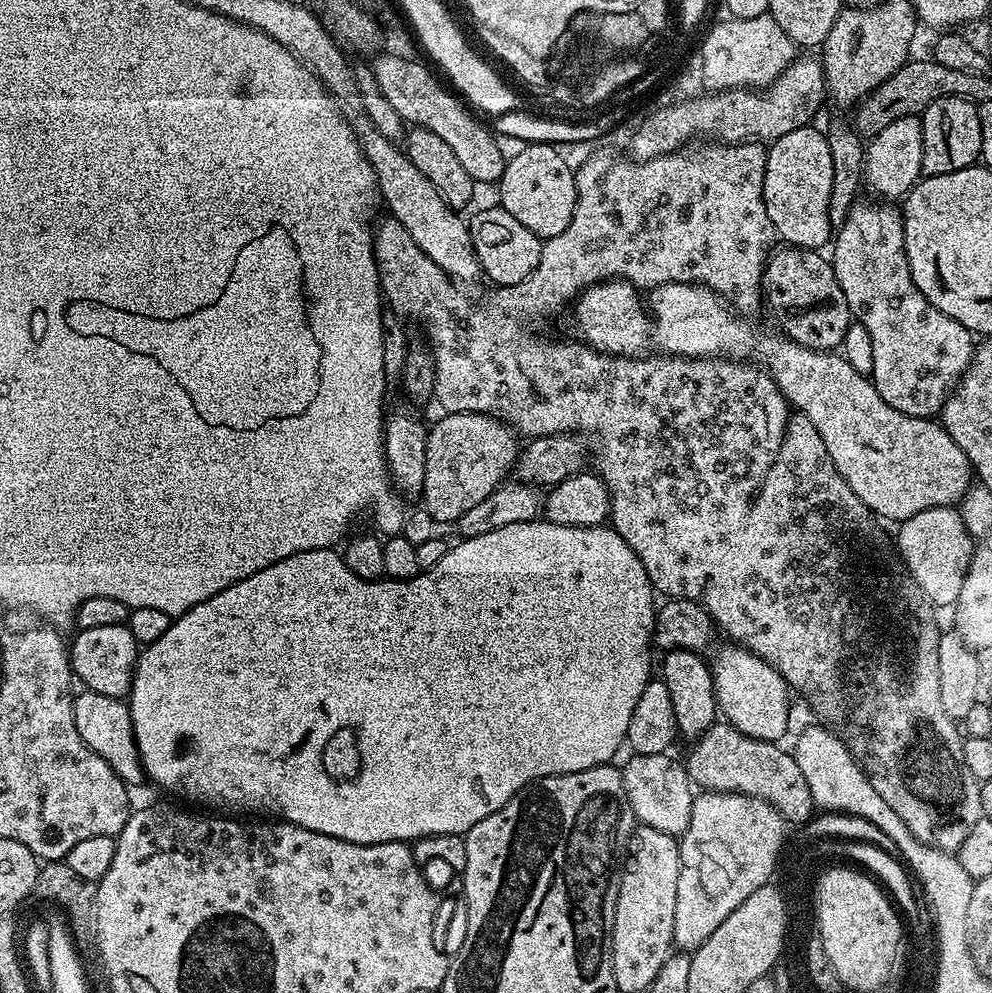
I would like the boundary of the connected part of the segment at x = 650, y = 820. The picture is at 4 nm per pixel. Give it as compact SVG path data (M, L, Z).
M669 753L631 755L631 759L621 767L621 776L627 800L631 804L631 810L637 821L645 827L679 837L688 829L690 810L693 808L696 796L685 765L679 759L676 761L671 756Z

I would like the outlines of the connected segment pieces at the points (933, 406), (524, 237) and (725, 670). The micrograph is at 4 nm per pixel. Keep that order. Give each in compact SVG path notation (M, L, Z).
M892 202L876 203L880 204L853 204L846 220L835 229L830 244L832 269L838 278L838 286L842 286L842 294L846 294L851 319L864 326L870 334L874 350L870 379L882 402L894 406L894 410L902 410L902 414L932 418L944 407L949 392L960 381L961 374L972 365L974 333L962 326L962 322L954 322L950 314L942 314L942 310L931 304L913 281L909 284L862 284L862 272L886 272L894 276L910 270L904 249L904 217L901 209Z
M493 206L484 208L481 212L476 212L467 221L468 233L474 246L474 254L480 263L480 271L486 277L493 280L493 285L507 286L522 282L538 266L540 257L540 245L542 243L539 236L535 236L514 214L510 214L505 208Z
M724 642L716 652L714 679L716 707L727 723L750 738L775 742L781 739L779 736L788 728L790 689L778 670L755 656L749 648L741 648L735 642Z

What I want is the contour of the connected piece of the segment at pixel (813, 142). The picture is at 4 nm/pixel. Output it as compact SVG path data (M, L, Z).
M816 126L790 130L790 134L782 134L782 138L771 141L766 158L764 201L776 235L785 245L820 250L824 243L824 247L829 243L834 232L828 217L833 178L828 138Z

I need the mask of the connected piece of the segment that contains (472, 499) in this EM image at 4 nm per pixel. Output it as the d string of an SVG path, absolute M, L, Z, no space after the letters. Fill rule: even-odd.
M450 412L441 415L436 425L428 428L426 442L425 484L422 495L424 508L440 524L458 522L466 510L474 510L478 502L486 499L505 483L504 475L510 472L518 459L517 433L504 425L501 420L493 420L491 416L483 416L477 412Z

